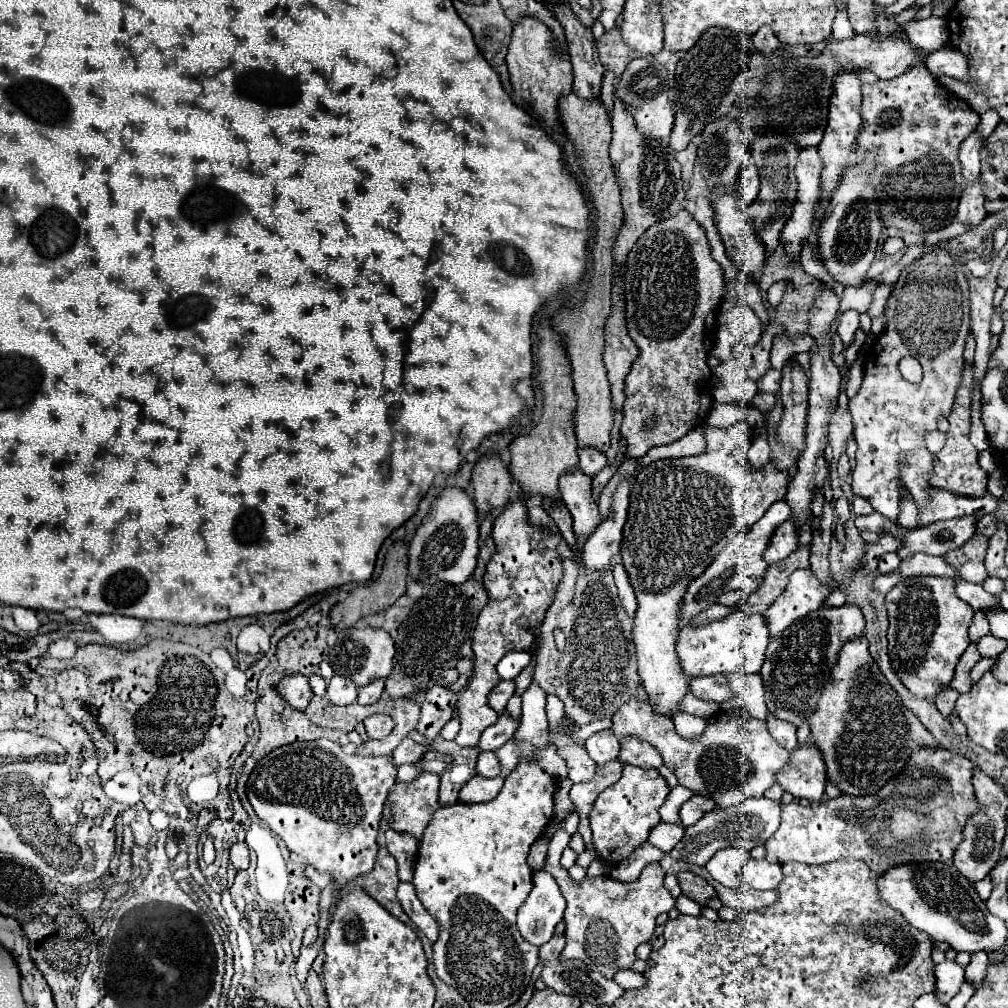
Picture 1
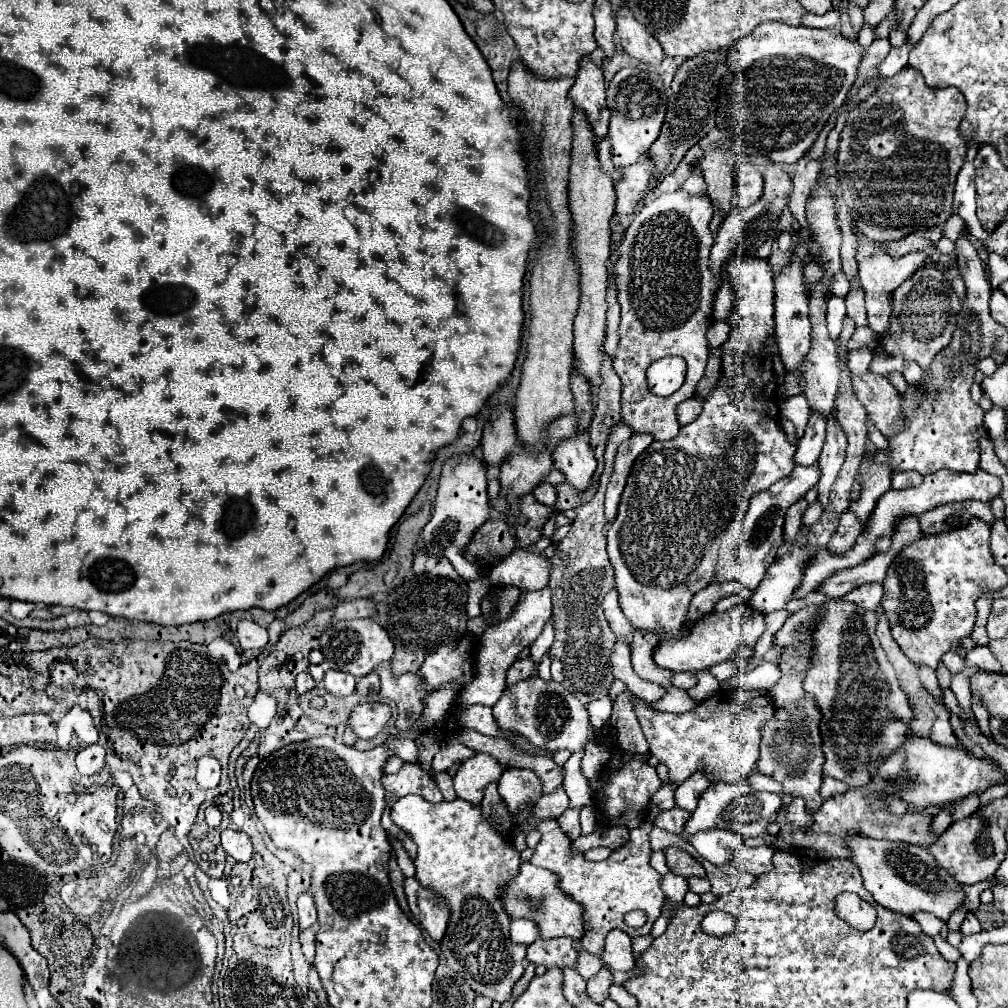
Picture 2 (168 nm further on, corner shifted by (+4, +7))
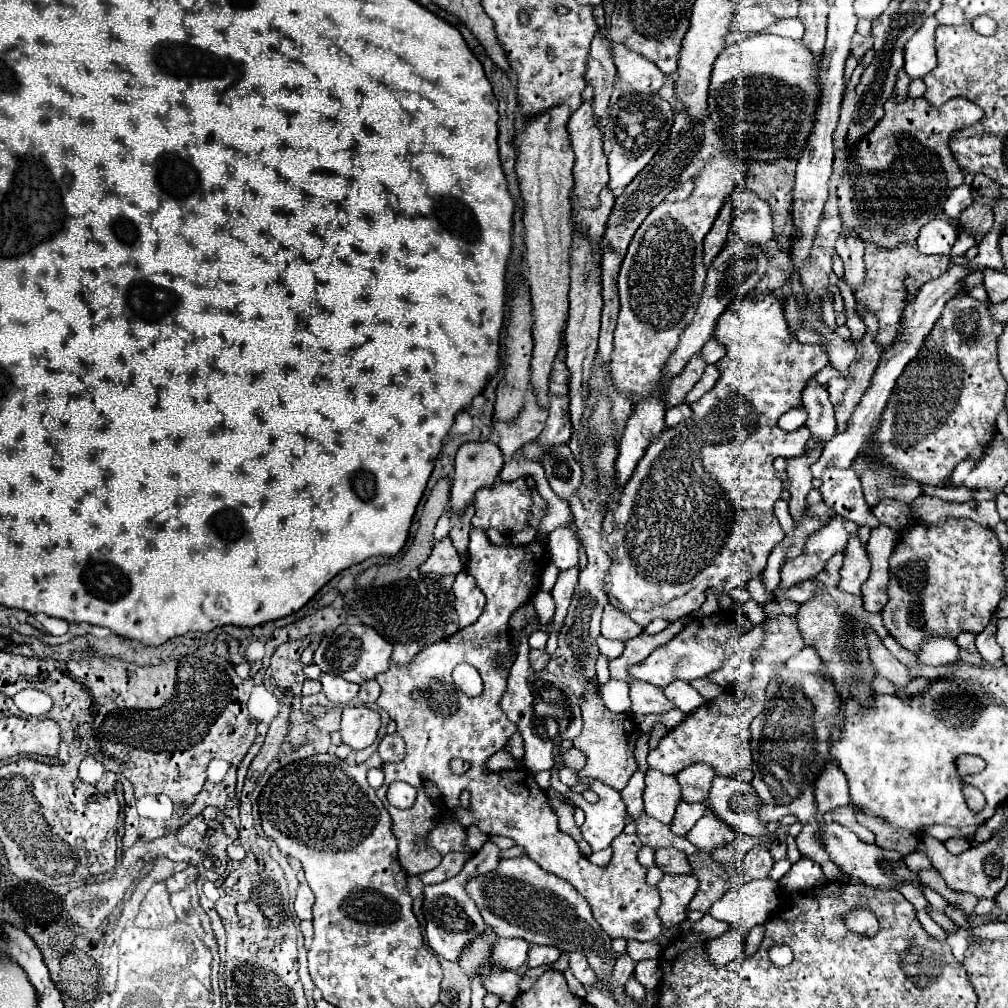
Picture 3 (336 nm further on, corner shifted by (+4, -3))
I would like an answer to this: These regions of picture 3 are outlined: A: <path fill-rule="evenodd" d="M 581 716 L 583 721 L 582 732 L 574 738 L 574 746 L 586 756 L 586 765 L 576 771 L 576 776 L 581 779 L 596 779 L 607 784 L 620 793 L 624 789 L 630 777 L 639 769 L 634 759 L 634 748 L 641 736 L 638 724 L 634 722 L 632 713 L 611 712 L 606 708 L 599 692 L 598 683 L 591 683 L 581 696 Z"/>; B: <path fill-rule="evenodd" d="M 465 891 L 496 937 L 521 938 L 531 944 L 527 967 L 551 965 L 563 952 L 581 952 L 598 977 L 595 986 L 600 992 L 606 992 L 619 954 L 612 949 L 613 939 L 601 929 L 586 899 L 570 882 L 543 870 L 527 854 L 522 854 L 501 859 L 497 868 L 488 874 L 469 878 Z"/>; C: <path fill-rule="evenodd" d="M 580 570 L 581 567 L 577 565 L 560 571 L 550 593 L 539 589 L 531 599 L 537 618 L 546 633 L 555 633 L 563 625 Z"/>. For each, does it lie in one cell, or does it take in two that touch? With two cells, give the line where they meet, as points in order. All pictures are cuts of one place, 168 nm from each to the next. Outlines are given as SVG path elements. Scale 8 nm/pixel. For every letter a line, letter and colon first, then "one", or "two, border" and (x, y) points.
A: one
B: two, border (531, 945), (553, 945), (561, 952)
C: two, border (551, 592), (555, 607), (551, 621), (546, 629)

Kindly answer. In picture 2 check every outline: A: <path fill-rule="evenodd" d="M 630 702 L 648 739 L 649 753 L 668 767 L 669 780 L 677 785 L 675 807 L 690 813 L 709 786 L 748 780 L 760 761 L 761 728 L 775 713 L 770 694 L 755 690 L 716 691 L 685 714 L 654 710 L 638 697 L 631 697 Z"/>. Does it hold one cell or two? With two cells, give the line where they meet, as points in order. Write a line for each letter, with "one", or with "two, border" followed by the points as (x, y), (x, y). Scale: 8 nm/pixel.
A: two, border (677, 785), (696, 771), (701, 771), (707, 777), (710, 785)

